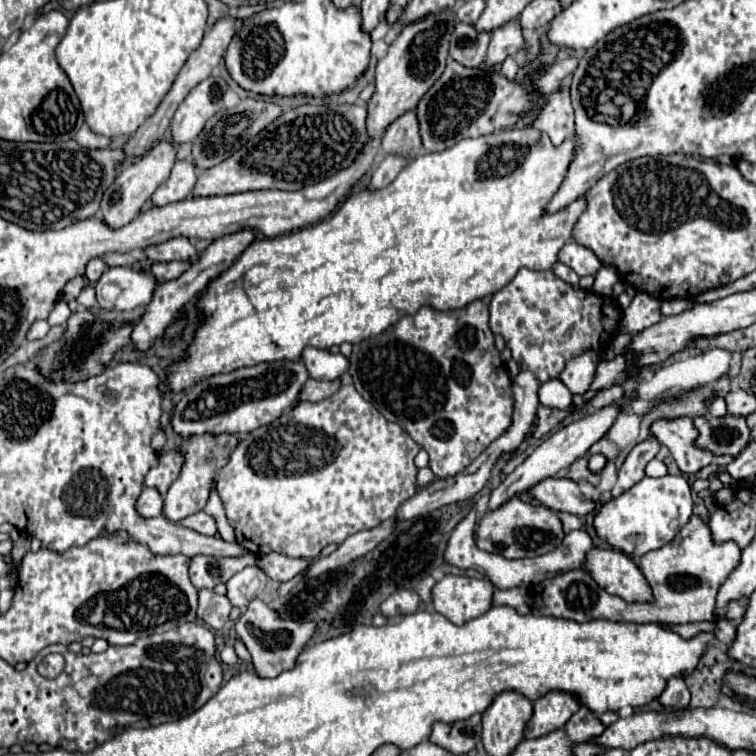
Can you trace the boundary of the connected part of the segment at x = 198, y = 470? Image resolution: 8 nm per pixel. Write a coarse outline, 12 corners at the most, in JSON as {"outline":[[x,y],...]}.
{"outline":[[189,438],[163,516],[181,522],[203,510],[213,476],[237,440]]}

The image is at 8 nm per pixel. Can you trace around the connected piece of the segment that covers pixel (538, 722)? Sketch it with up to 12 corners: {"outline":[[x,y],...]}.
{"outline":[[549,692],[533,702],[525,738],[563,728],[575,696]]}

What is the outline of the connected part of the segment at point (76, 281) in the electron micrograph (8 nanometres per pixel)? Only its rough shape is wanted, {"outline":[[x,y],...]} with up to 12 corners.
{"outline":[[75,276],[65,284],[61,298],[75,300],[85,286],[83,276]]}

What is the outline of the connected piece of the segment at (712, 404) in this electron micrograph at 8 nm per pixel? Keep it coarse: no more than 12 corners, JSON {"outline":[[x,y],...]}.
{"outline":[[719,394],[705,402],[707,414],[727,414],[725,400]]}

